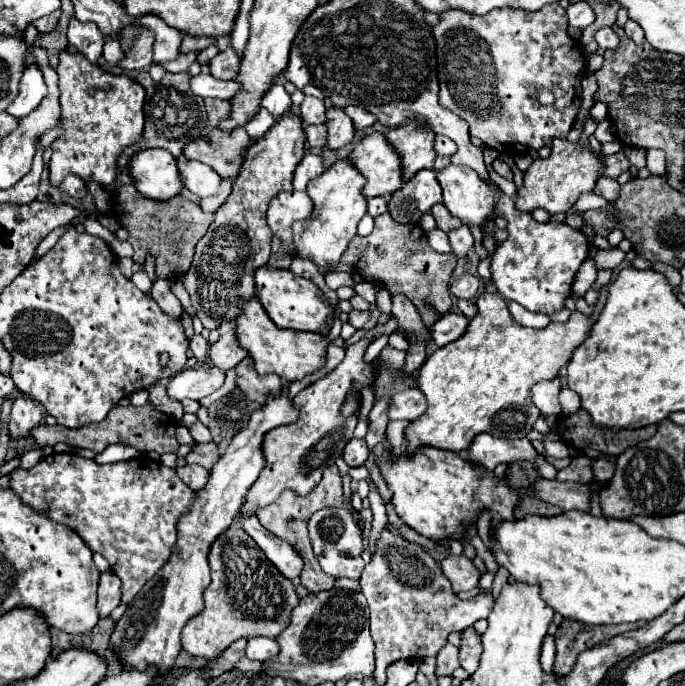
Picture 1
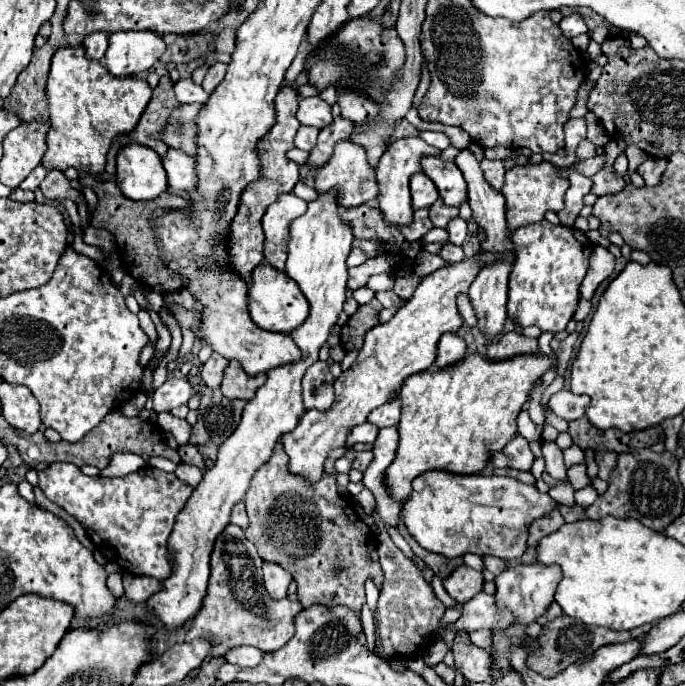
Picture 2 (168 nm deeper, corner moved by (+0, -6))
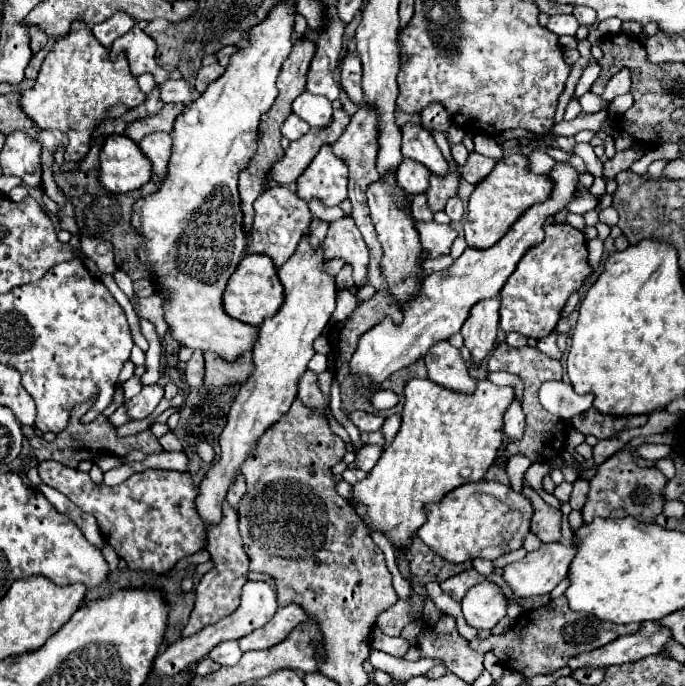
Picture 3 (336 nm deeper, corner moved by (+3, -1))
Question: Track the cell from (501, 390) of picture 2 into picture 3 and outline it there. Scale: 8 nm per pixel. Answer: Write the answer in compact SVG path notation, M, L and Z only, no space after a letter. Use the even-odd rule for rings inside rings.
M410 379L404 387L404 411L402 425L394 441L384 449L378 465L354 485L354 501L368 507L364 523L374 525L378 531L386 533L388 539L398 547L408 547L410 537L426 521L422 507L426 503L440 501L448 491L462 483L484 479L488 467L496 461L498 449L504 439L502 415L514 401L514 387L498 387L490 381L476 381L474 393L460 393L444 389L430 379Z

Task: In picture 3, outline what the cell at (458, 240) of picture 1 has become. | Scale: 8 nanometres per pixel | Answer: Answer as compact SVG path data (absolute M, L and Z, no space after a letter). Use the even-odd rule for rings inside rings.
M452 197L448 199L448 205L446 205L446 215L452 219L452 221L460 221L462 215L464 215L464 207L462 207L462 201L460 197Z

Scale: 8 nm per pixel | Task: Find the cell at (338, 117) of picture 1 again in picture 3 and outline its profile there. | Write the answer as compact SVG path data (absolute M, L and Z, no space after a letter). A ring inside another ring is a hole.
M338 109L338 111L334 111L328 127L322 127L322 129L312 127L310 133L306 133L302 139L292 141L290 147L286 149L282 161L272 167L270 181L276 181L280 185L296 181L300 177L300 173L304 173L304 169L310 165L310 161L318 153L318 149L326 143L334 143L344 133L348 123L350 123L348 113L344 109Z

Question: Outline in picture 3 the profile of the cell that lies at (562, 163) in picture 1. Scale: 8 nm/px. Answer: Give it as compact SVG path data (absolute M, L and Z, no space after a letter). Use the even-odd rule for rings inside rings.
M510 155L496 163L492 177L476 185L468 203L468 217L464 221L464 237L470 247L486 249L498 243L508 229L520 219L520 215L536 203L544 203L552 193L552 181L548 175L536 175L528 167L530 159L526 155Z

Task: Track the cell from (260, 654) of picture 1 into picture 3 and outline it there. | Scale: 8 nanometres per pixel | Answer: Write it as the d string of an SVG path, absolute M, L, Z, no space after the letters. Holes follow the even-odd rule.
M224 641L220 645L216 645L208 657L220 665L236 665L242 657L242 651L238 647L238 641Z

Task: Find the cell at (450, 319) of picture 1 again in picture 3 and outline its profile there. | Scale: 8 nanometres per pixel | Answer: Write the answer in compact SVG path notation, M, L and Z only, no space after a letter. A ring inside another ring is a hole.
M448 339L432 345L424 357L424 363L428 367L428 379L456 391L472 393L474 381L468 375L468 365L464 363L460 349L450 345Z

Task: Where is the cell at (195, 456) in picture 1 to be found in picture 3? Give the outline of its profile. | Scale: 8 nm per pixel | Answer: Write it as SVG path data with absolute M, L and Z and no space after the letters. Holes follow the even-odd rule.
M168 431L164 437L160 437L158 439L160 441L160 445L166 449L166 451L182 451L182 443L180 443L180 439L172 433L172 431Z

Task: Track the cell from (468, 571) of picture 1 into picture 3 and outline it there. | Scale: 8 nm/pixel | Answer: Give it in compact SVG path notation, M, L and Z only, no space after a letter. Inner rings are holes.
M468 569L468 571L462 571L462 573L458 573L458 575L442 581L440 587L442 587L452 599L462 601L464 593L466 593L470 587L474 587L474 585L478 585L478 583L482 583L482 581L484 581L484 577L482 577L476 569Z

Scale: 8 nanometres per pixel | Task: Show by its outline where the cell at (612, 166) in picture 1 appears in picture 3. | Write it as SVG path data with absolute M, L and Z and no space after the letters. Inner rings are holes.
M532 151L530 153L530 169L534 173L548 175L556 165L558 165L558 161L552 159L548 153L542 153L542 151Z

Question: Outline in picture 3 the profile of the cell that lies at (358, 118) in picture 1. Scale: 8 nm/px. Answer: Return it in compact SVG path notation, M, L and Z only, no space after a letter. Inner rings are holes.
M356 53L344 57L342 71L340 71L340 87L350 97L352 103L356 103L356 105L362 103L362 99L364 99L364 91L362 91L362 63L360 63Z

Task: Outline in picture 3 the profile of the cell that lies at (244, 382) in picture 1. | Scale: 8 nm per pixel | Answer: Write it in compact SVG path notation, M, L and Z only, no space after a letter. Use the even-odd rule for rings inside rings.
M212 351L204 353L206 359L206 379L204 383L210 387L226 387L226 385L242 385L248 381L248 377L254 371L252 355L244 353L240 359L234 363L224 361Z

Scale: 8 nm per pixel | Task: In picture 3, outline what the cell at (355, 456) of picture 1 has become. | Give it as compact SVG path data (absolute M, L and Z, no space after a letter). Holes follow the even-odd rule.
M364 445L364 447L360 447L356 451L356 461L354 463L356 463L358 469L368 473L378 463L380 455L382 455L382 447L380 445Z

